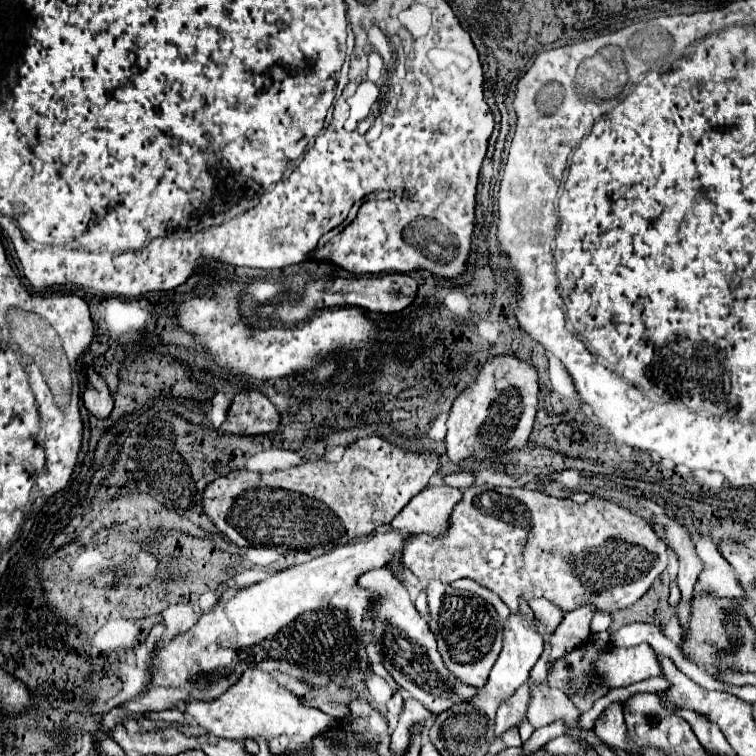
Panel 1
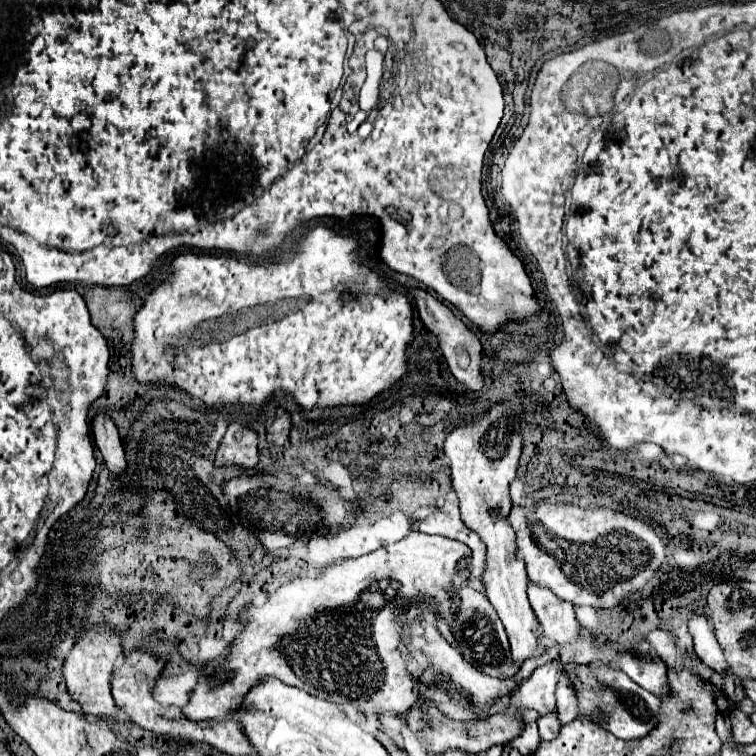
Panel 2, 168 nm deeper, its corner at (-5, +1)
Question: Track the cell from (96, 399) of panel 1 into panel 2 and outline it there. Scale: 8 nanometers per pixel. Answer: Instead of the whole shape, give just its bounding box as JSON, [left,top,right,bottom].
[93,413,125,475]

